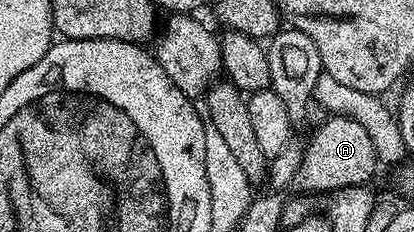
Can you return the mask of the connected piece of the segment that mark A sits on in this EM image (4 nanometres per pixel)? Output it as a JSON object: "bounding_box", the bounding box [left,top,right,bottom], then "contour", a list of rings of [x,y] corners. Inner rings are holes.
{"bounding_box":[294,115,377,194],"contour":[[[328,115],[326,119],[305,144],[301,166],[297,166],[294,187],[303,194],[332,194],[343,187],[366,185],[377,169],[375,143],[361,122],[348,116]]]}

